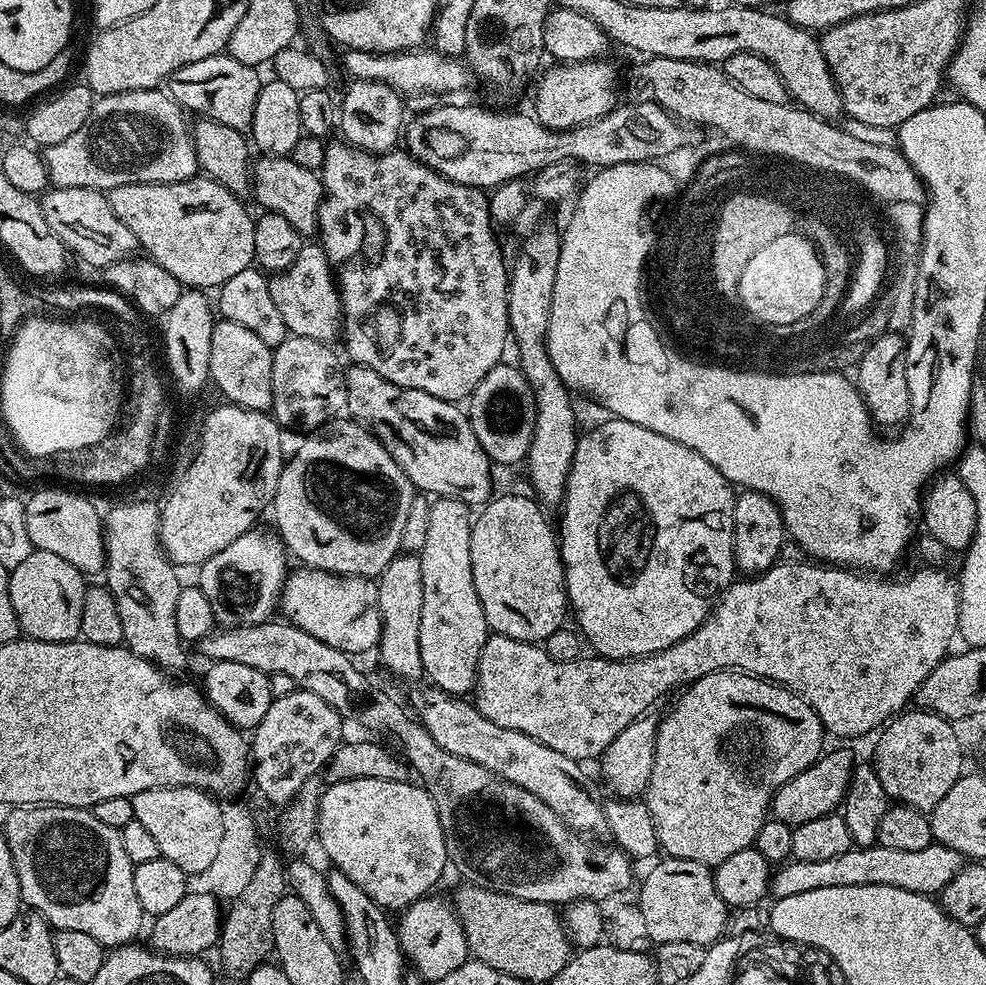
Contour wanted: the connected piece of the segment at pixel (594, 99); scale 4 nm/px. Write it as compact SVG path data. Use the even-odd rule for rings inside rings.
M608 58L599 60L581 60L578 64L567 62L557 63L556 68L552 68L540 80L540 85L536 88L536 109L534 115L538 123L547 128L552 128L555 132L565 132L568 128L577 128L583 124L594 122L616 107L618 97L616 97L616 68L608 61Z

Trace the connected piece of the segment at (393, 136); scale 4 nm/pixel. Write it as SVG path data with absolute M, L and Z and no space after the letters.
M352 80L349 88L344 92L344 100L338 104L338 132L347 143L353 144L355 148L361 148L363 152L391 152L401 143L402 129L406 124L404 116L404 104L401 93L395 92L390 86L379 84L373 80Z

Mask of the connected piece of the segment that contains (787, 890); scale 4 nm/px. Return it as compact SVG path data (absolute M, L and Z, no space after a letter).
M880 843L868 848L853 846L846 854L834 854L834 858L825 858L823 862L802 862L791 859L777 867L770 876L770 896L773 901L790 898L793 894L807 894L810 890L822 890L822 886L898 886L900 890L910 890L914 894L935 897L954 879L954 874L963 870L966 858L950 846L932 843L923 850L890 850L890 846Z

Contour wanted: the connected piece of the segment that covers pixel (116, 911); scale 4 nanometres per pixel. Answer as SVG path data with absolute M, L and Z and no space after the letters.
M38 804L35 806L16 806L11 809L12 812L5 818L2 824L2 831L6 834L6 840L10 846L10 852L14 858L14 870L18 870L18 886L20 887L21 901L31 911L39 912L53 929L59 930L82 930L82 934L90 934L90 938L98 938L98 942L104 945L105 949L111 950L119 948L122 944L131 944L137 939L136 936L146 924L146 914L138 902L138 894L134 894L134 874L132 873L133 865L130 858L126 858L126 849L122 846L119 828L111 828L98 818L87 808L71 808L70 806L58 806L57 804Z

